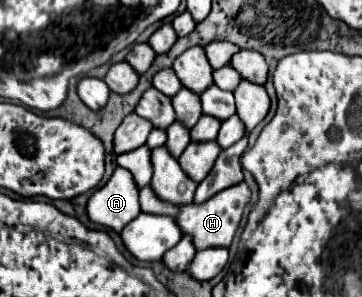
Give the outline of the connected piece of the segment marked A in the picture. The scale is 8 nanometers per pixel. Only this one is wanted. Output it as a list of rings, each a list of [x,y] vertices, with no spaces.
[[[118,166],[110,180],[90,196],[86,208],[90,220],[120,232],[140,214],[138,192],[140,188],[136,188],[132,174]]]

